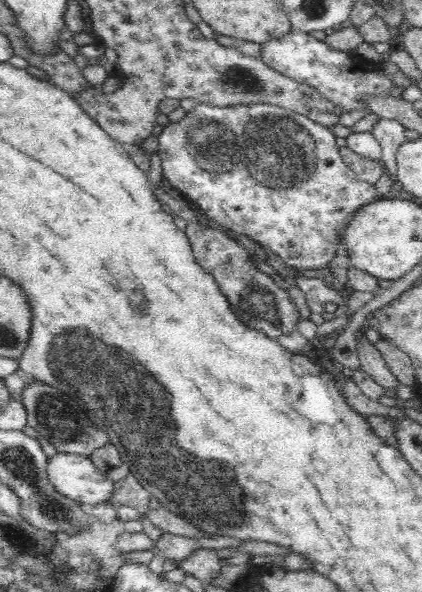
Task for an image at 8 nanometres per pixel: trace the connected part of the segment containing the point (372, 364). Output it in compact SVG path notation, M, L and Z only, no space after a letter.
M364 336L358 339L357 342L361 370L368 373L372 380L376 381L380 386L395 391L398 384L402 382L390 371L380 351L379 344L370 343Z

